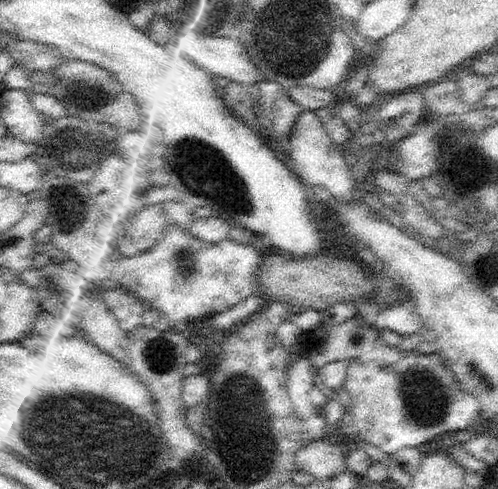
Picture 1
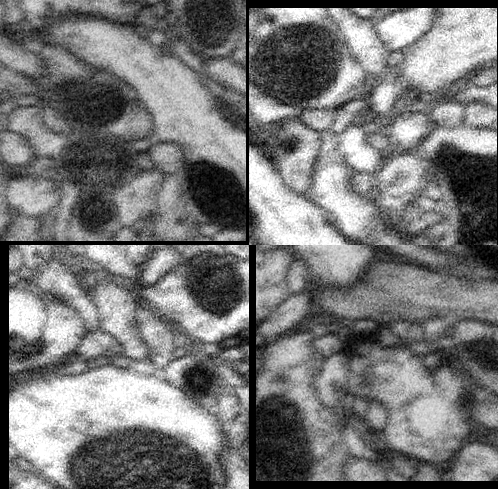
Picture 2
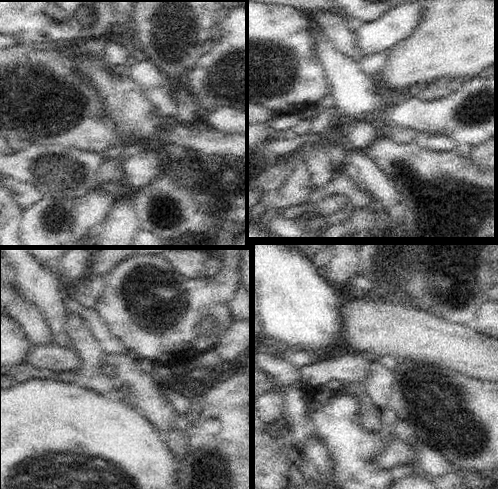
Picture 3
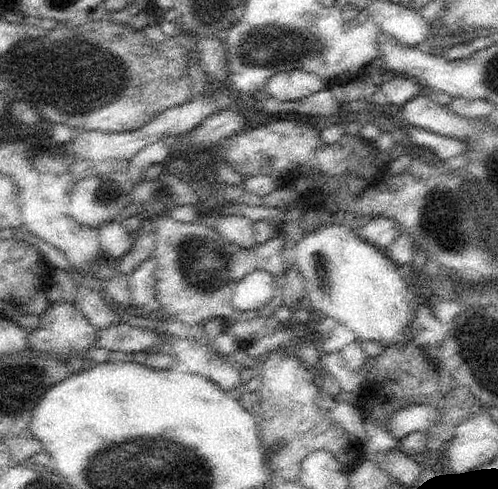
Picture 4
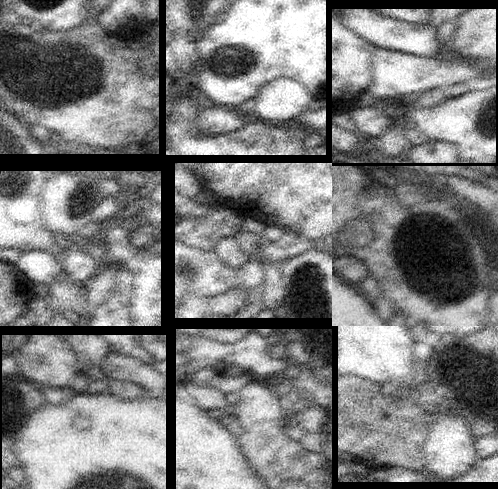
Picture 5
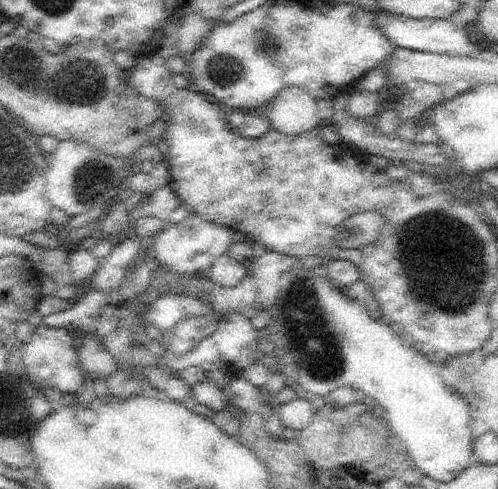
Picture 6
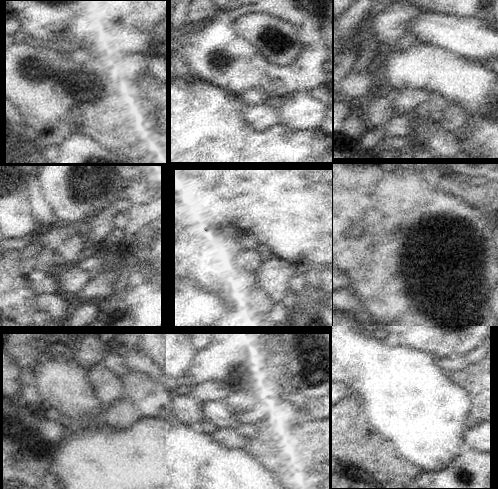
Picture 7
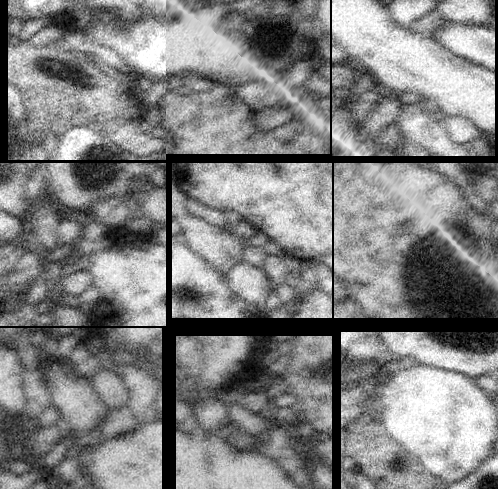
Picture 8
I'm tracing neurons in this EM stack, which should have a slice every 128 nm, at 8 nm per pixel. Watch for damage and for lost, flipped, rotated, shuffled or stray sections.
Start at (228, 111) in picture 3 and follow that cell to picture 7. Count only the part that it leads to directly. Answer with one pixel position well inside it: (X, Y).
(299, 110)

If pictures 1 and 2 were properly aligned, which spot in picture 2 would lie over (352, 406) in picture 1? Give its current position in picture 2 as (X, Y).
(391, 409)

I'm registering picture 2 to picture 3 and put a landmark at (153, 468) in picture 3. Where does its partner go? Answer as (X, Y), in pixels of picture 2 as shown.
(225, 450)

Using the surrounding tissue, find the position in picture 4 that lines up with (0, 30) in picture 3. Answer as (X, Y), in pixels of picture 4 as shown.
(36, 15)

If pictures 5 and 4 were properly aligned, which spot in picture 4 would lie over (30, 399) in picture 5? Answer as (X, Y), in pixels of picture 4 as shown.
(60, 382)

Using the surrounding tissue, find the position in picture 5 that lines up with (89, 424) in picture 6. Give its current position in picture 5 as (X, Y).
(91, 432)

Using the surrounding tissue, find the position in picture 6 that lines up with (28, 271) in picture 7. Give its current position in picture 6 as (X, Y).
(32, 264)

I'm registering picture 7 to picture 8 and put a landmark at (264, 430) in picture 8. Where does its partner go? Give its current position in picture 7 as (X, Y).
(249, 429)

